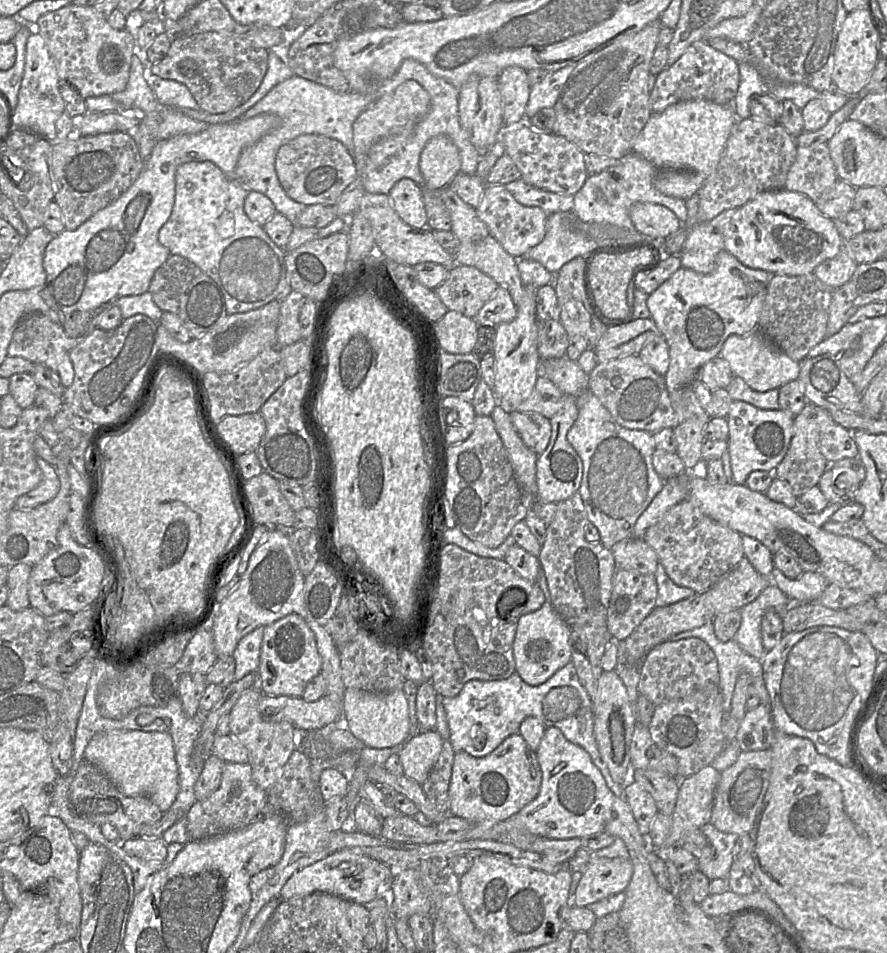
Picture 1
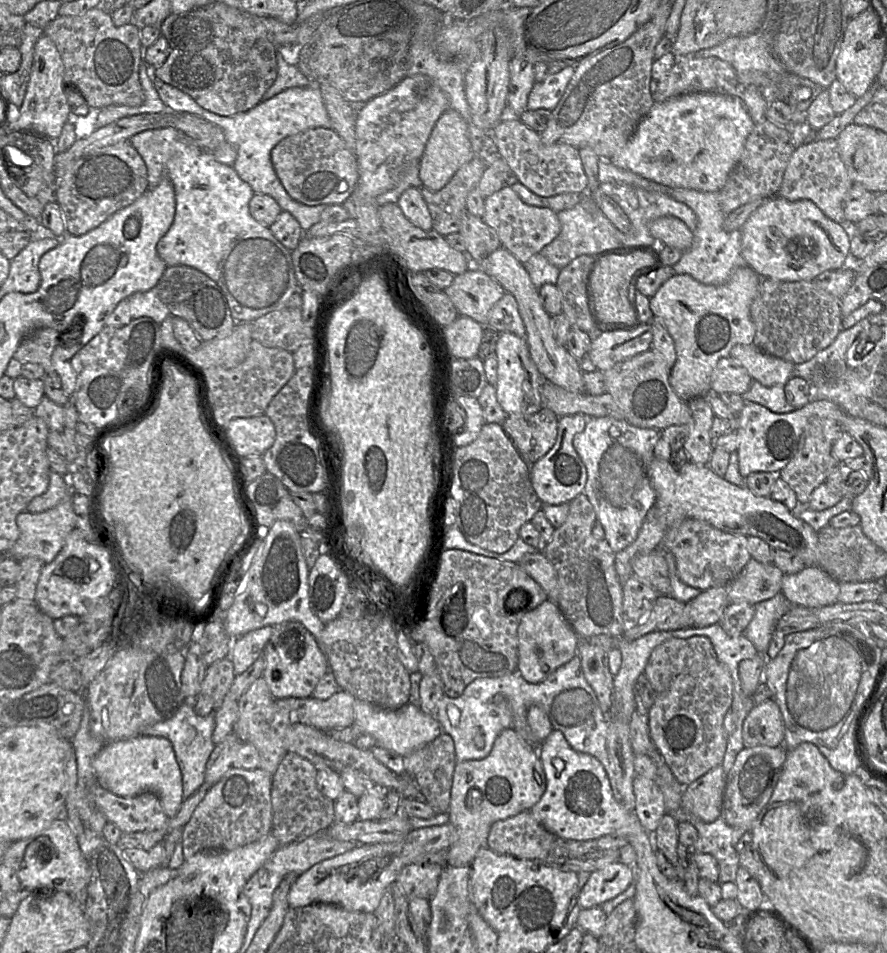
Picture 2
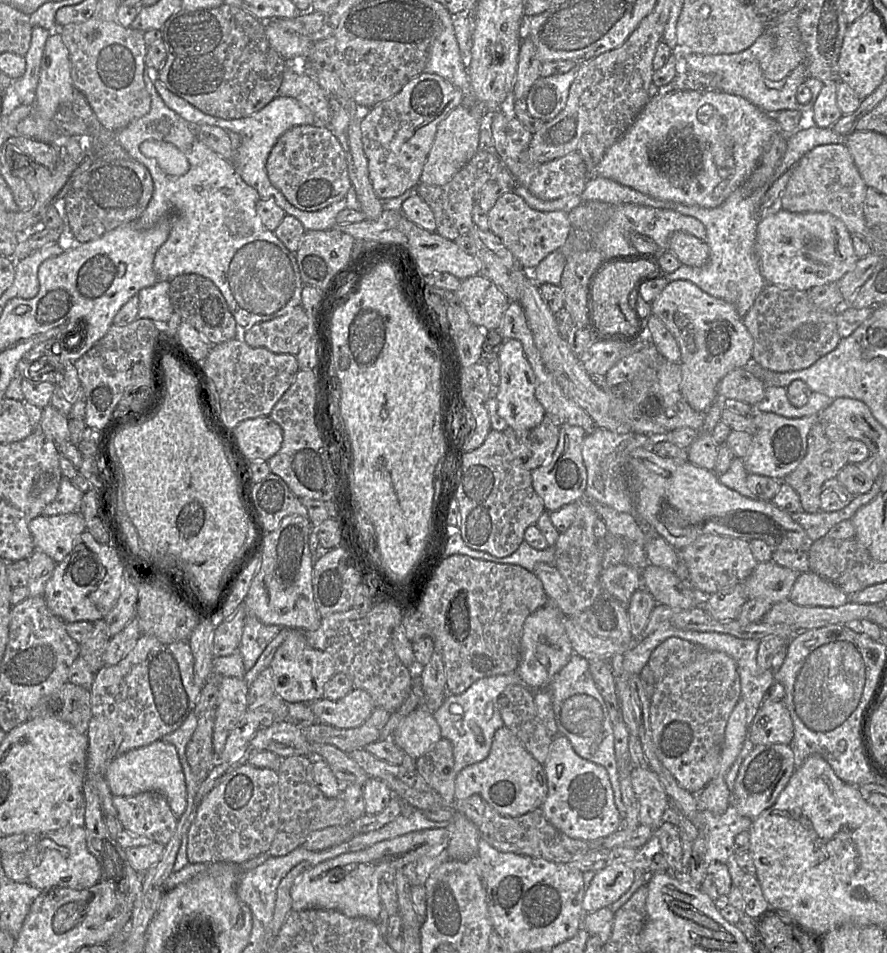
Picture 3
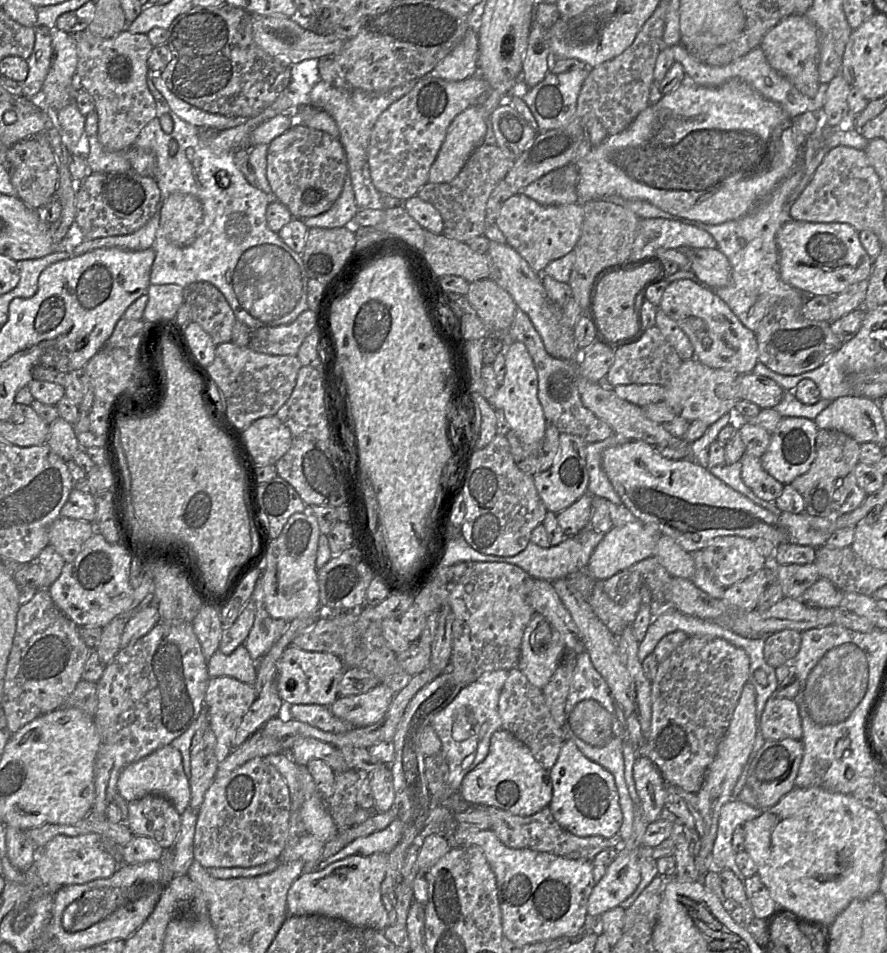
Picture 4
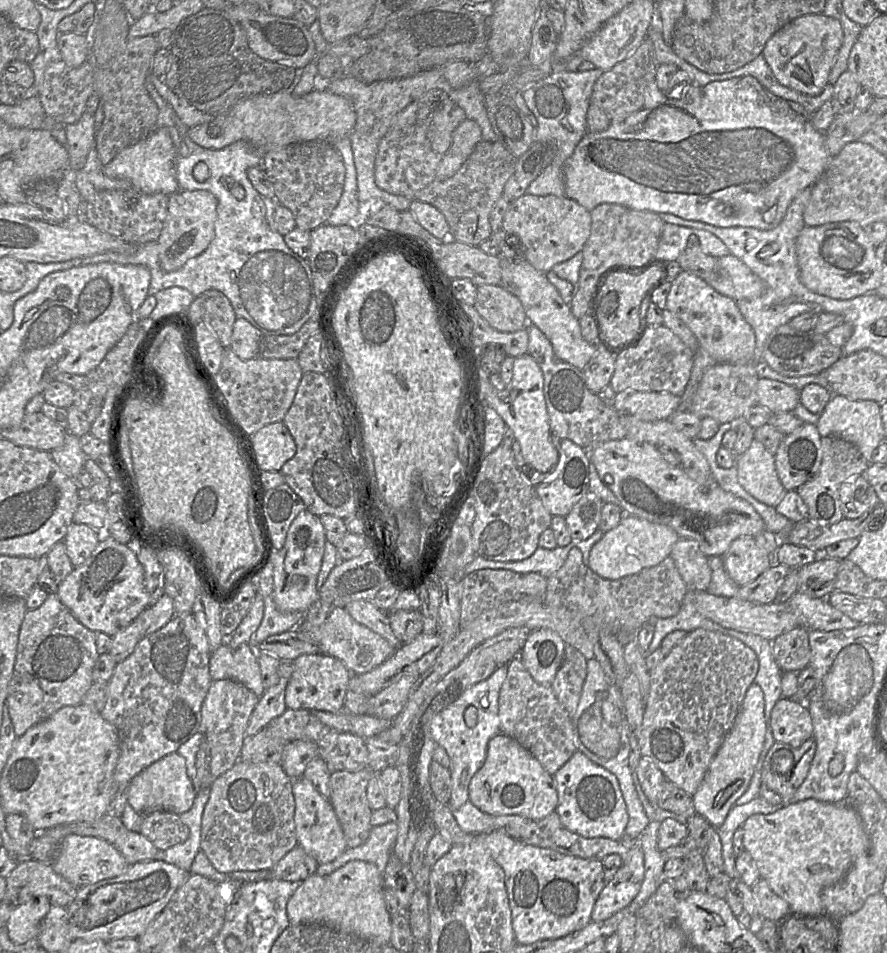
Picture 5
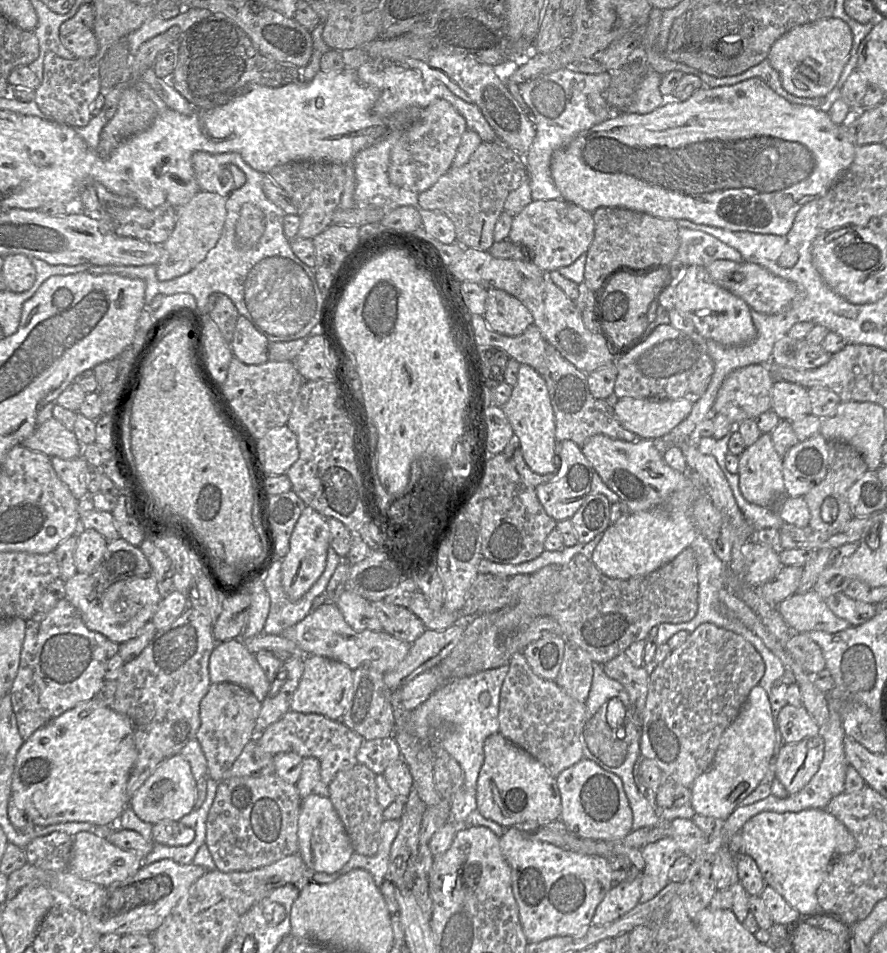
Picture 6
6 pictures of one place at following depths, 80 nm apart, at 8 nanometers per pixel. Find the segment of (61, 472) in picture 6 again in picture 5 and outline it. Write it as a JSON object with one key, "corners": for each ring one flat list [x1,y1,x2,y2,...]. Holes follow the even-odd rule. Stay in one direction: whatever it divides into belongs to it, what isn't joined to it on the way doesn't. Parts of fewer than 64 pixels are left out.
{"corners":[[66,430,63,445,50,453,61,471,76,482,86,460,86,455,80,447,79,437]]}

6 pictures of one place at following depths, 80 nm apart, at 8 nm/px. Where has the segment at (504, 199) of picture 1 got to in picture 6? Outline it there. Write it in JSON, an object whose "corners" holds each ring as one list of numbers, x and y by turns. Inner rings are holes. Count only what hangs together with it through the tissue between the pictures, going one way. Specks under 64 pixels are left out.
{"corners":[[564,199,533,200,513,217,508,239,526,247,534,263,551,272,571,265,588,251,594,239,593,215]]}

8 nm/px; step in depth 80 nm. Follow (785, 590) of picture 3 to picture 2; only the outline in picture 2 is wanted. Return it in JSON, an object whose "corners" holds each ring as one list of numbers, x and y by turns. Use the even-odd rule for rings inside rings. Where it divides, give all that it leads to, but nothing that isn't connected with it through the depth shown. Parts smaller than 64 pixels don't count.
{"corners":[[751,559,746,564,740,575,727,586,730,604,746,602,751,605,755,605,773,598,778,593,782,593,781,588,783,576,784,573,773,563,762,564,754,559]]}

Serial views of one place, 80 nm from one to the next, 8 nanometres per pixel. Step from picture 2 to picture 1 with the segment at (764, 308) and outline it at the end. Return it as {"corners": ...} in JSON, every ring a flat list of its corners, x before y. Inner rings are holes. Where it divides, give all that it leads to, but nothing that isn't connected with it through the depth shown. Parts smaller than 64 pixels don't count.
{"corners":[[814,273,799,276,774,275,759,315,758,330,791,359,801,362,809,351,827,337,827,323,832,289,823,284]]}

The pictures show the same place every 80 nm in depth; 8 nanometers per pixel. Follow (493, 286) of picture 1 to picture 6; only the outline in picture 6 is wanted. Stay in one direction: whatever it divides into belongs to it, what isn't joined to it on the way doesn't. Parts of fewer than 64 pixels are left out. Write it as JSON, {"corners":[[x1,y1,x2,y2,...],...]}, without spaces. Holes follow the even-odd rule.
{"corners":[[500,289,487,290,484,318,493,331,515,337,533,325,531,312,515,296]]}

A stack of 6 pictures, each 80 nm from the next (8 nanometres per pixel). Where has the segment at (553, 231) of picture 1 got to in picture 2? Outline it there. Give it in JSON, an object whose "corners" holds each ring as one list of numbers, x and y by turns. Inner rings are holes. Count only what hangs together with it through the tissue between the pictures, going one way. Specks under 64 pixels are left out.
{"corners":[[582,194,580,201,571,209,557,213,561,230,558,236,539,252,551,264,564,268,573,259,581,255,601,256,606,250,622,245,609,231,609,224,600,211,596,201,588,194]]}

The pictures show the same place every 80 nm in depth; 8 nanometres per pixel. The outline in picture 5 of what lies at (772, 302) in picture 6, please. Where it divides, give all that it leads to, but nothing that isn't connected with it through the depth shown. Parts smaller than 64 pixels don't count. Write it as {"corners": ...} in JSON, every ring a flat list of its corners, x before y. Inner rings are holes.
{"corners":[[731,254,718,258,714,270,704,274,704,280,718,293,735,301,757,298,766,290,763,281]]}

